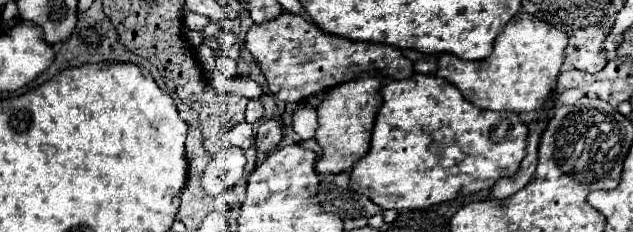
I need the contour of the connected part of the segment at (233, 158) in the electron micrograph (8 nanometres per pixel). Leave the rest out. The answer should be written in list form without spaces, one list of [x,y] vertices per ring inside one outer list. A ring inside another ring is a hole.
[[[234,146],[218,150],[208,162],[204,176],[202,176],[204,192],[218,196],[226,188],[232,188],[242,178],[244,164],[246,164],[244,150],[234,148]]]

